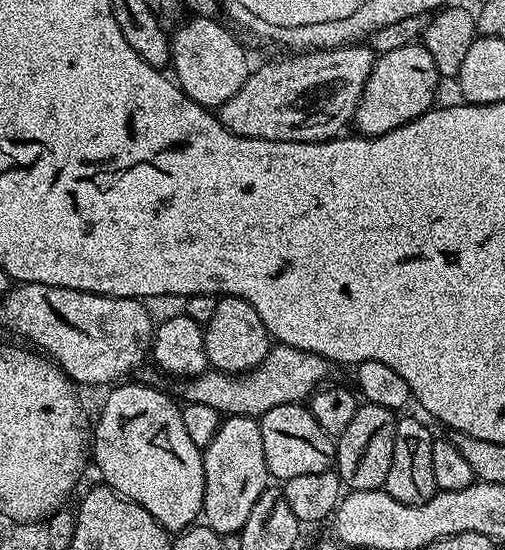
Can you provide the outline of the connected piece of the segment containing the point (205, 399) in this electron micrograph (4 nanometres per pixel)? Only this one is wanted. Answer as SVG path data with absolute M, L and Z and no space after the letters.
M282 343L269 347L266 358L256 368L239 374L205 370L197 376L185 379L179 399L184 404L210 406L224 416L250 416L259 418L266 410L283 404L299 404L307 401L317 388L329 379L333 361L306 350L291 348Z

